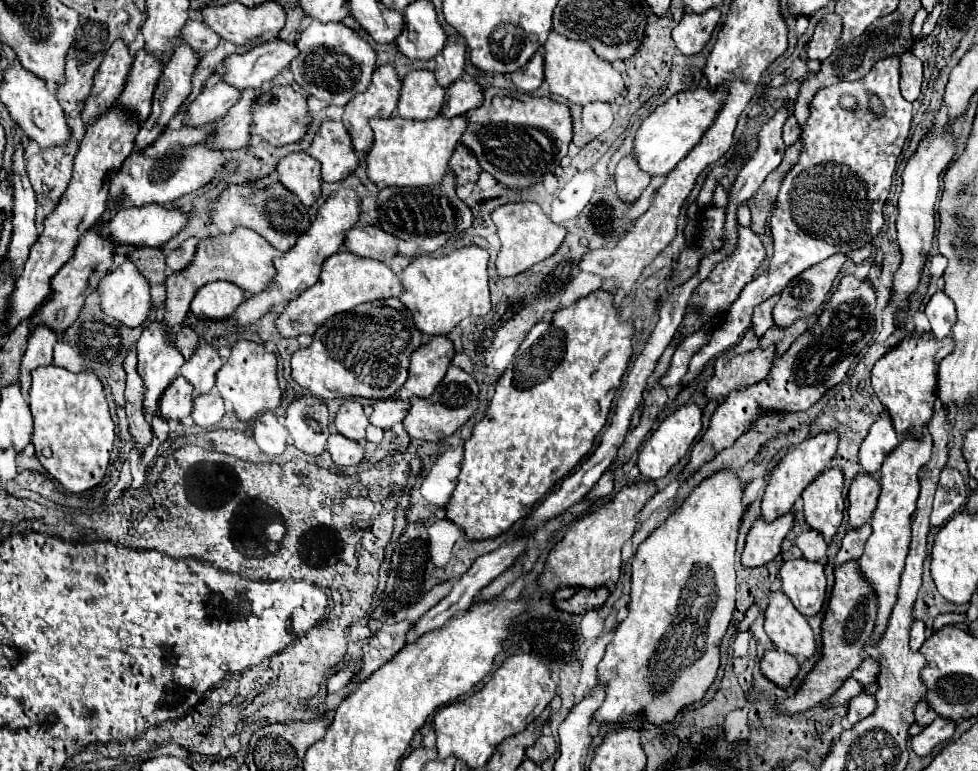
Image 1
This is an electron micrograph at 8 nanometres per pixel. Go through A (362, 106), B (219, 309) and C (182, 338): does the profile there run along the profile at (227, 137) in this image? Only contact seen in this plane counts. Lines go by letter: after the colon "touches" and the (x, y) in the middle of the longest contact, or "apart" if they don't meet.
A: apart
B: apart
C: apart

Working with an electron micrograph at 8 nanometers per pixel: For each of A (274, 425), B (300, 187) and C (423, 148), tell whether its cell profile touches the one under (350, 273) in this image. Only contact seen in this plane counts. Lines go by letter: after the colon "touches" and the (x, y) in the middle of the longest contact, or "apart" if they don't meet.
A: apart
B: apart
C: apart

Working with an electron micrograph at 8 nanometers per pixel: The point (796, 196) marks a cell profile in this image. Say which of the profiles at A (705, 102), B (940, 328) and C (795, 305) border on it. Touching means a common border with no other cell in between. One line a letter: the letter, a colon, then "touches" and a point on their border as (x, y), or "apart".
A: apart
B: apart
C: touches (812, 266)

